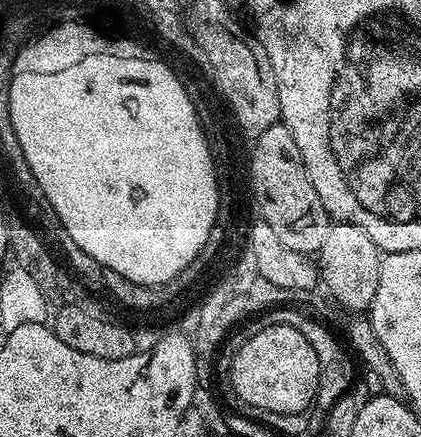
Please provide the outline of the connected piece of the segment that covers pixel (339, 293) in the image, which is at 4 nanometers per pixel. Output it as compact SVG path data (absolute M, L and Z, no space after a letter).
M333 223L330 231L326 231L326 239L318 254L323 288L328 288L329 295L342 308L349 309L349 314L367 314L374 303L374 295L378 292L381 256L378 242L370 239L362 227Z

